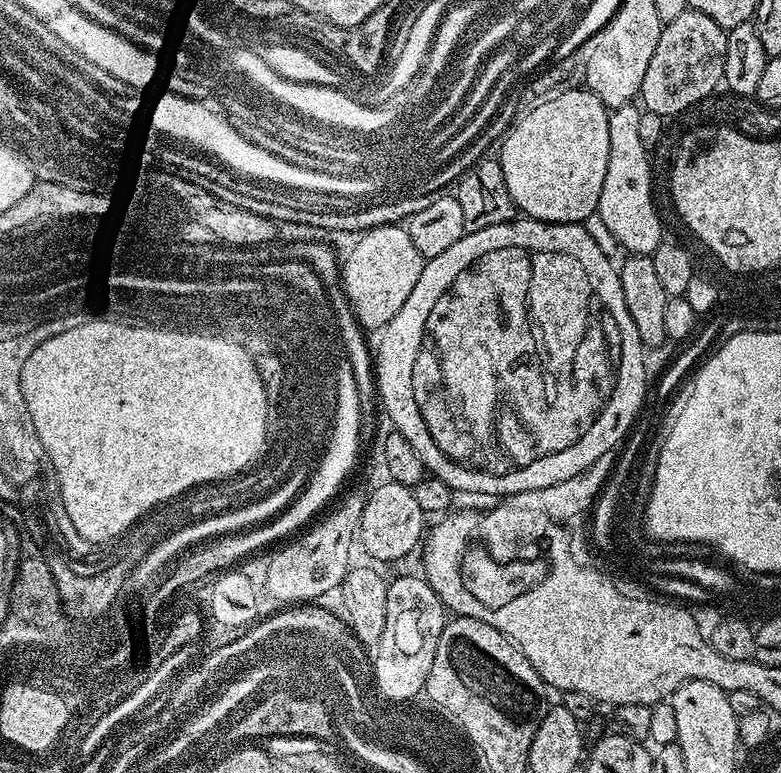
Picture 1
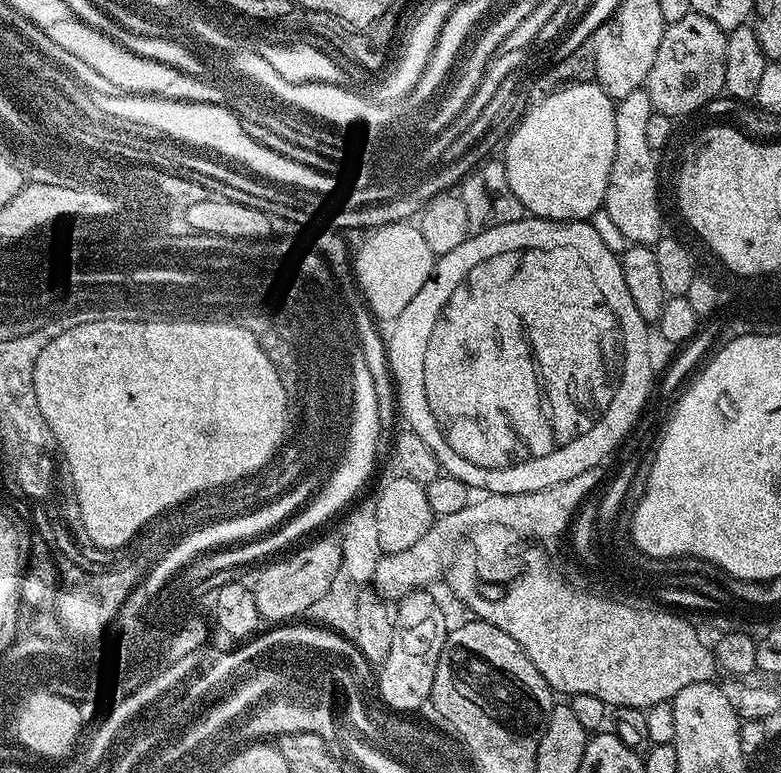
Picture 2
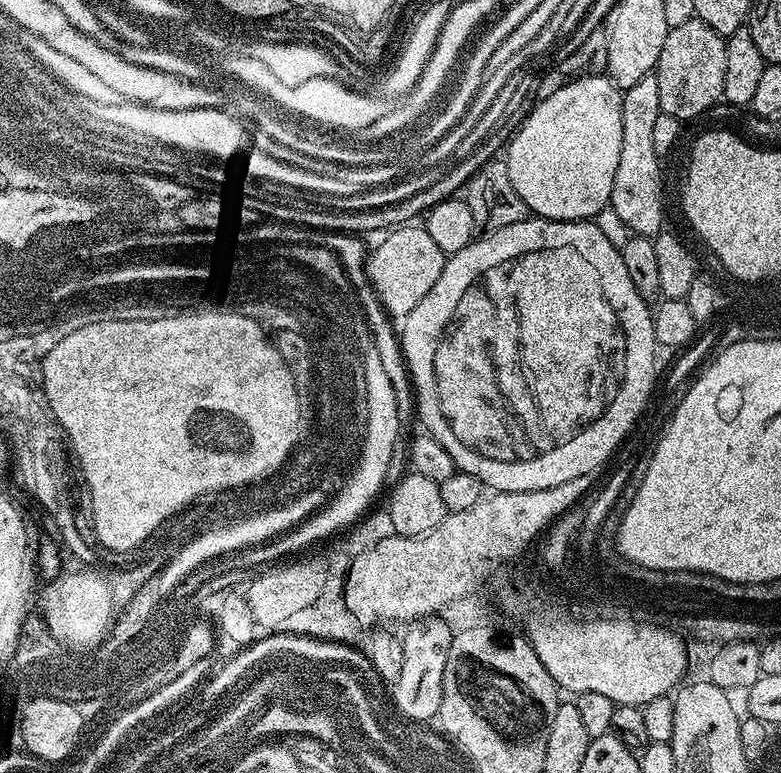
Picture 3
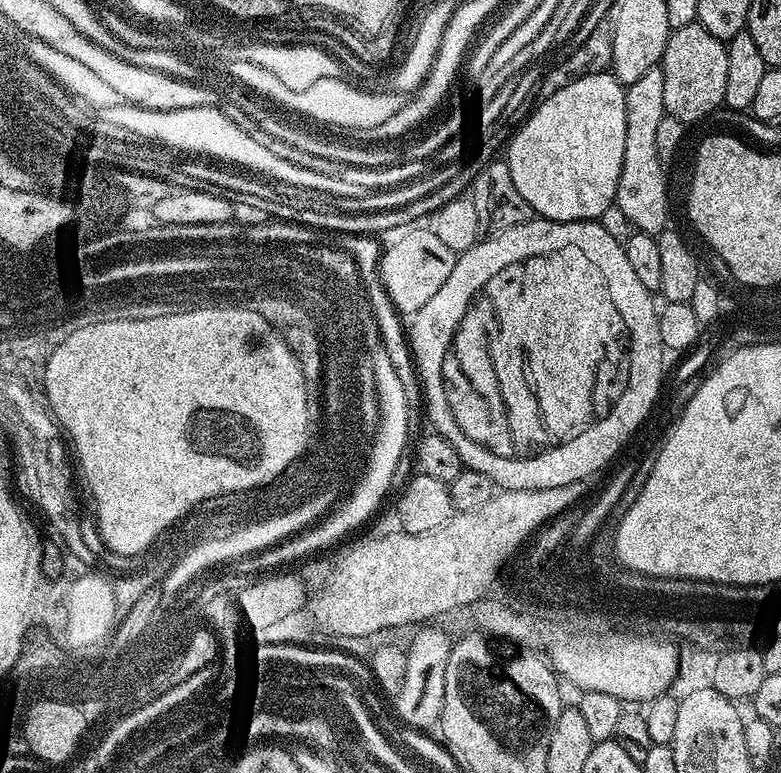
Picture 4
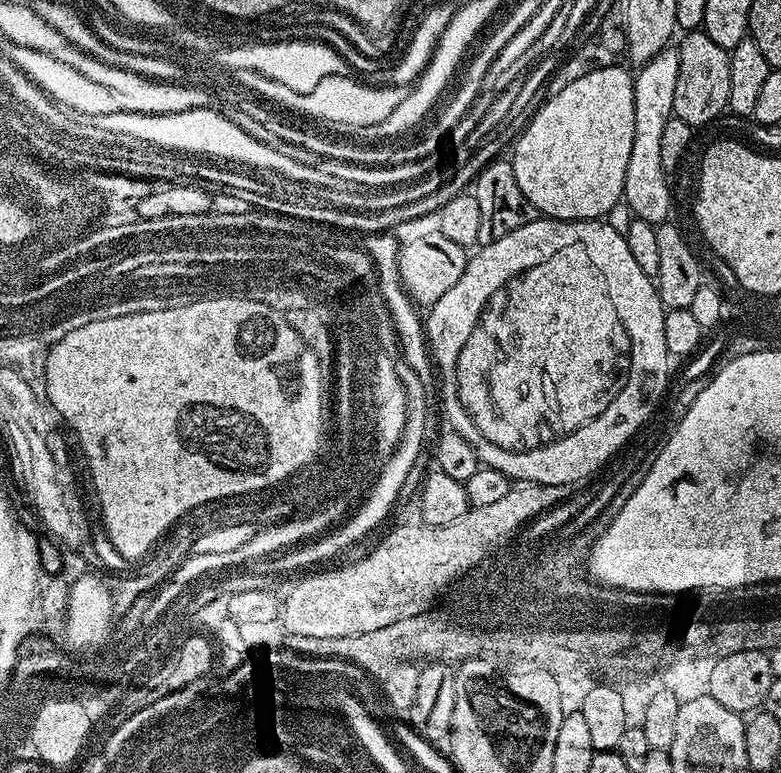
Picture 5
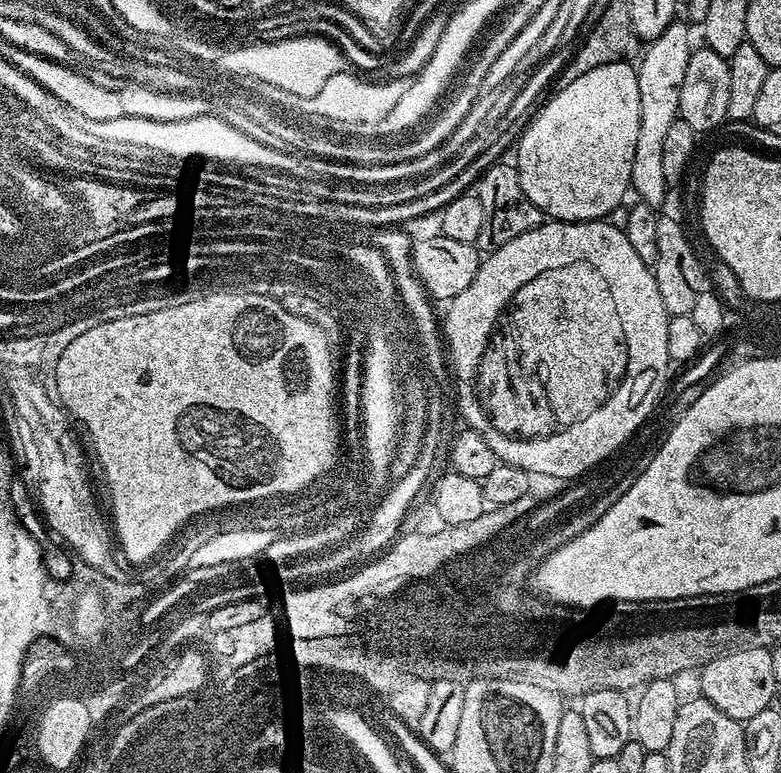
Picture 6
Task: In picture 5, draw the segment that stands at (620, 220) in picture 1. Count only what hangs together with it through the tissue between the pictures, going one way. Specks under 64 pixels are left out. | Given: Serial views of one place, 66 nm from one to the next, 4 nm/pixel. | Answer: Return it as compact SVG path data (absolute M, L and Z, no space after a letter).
M669 46L646 62L635 73L634 90L634 146L630 146L630 162L626 162L626 182L624 183L623 203L628 203L631 215L654 225L661 225L669 219L673 204L665 198L670 187L669 173L662 166L659 140L666 122L673 119L674 86L678 82L678 51Z

